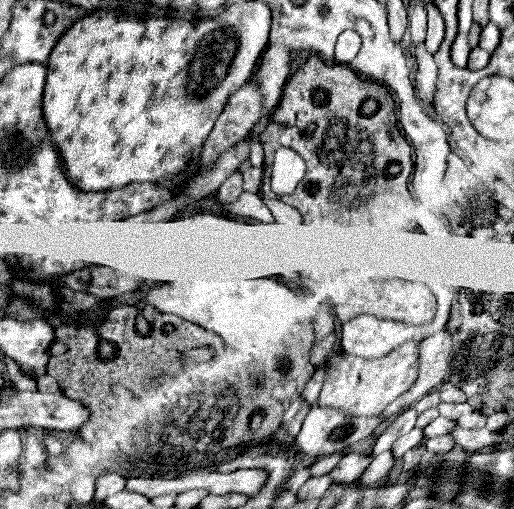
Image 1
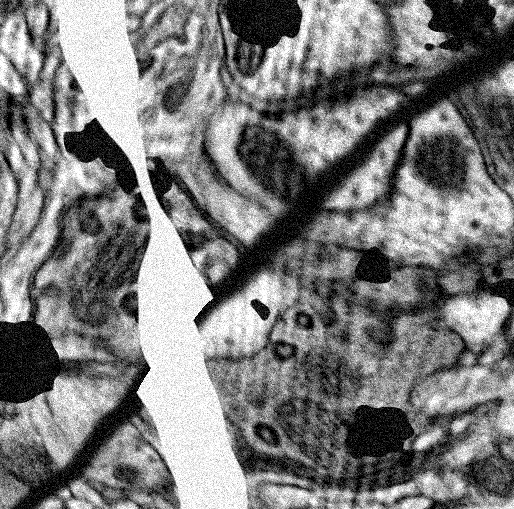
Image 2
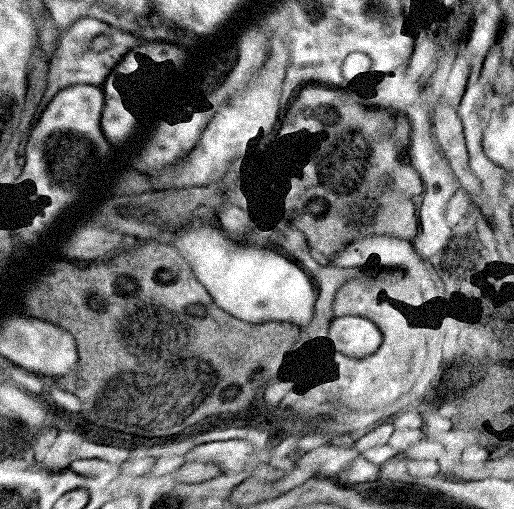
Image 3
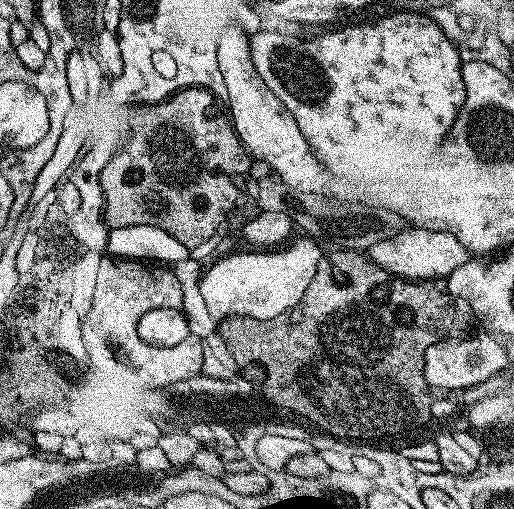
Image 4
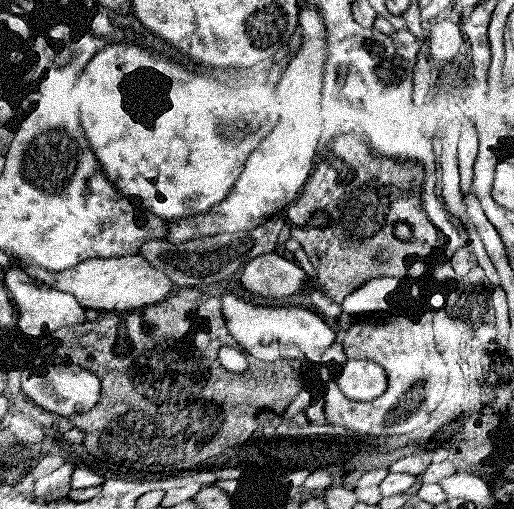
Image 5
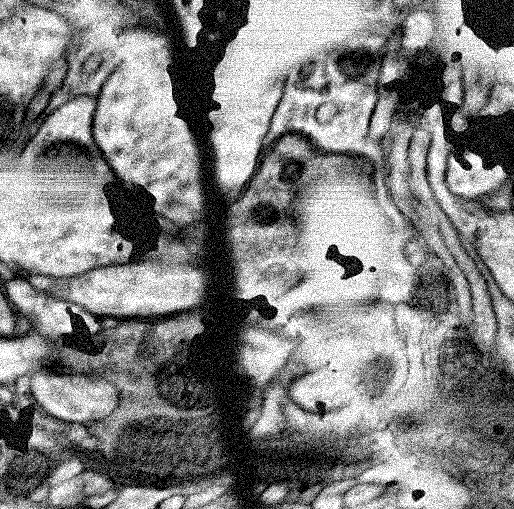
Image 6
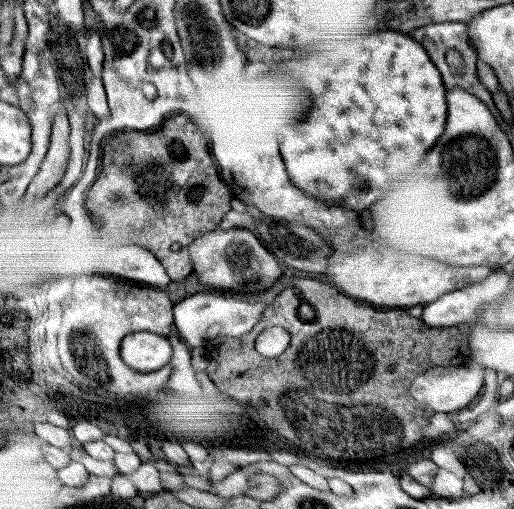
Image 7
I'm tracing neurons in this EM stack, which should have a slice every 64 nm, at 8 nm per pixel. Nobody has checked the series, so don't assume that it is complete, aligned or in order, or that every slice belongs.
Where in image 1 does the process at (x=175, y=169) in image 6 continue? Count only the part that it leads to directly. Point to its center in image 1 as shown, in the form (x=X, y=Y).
(x=130, y=100)

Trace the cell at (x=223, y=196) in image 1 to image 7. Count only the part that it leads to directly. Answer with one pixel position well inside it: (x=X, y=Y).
(x=233, y=261)

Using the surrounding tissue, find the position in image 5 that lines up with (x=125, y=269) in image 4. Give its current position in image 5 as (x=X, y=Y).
(x=405, y=326)

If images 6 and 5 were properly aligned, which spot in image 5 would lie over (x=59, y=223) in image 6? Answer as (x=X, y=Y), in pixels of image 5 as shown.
(x=49, y=213)

